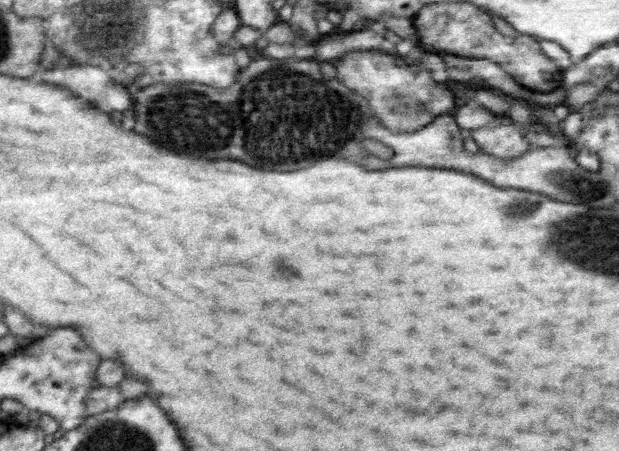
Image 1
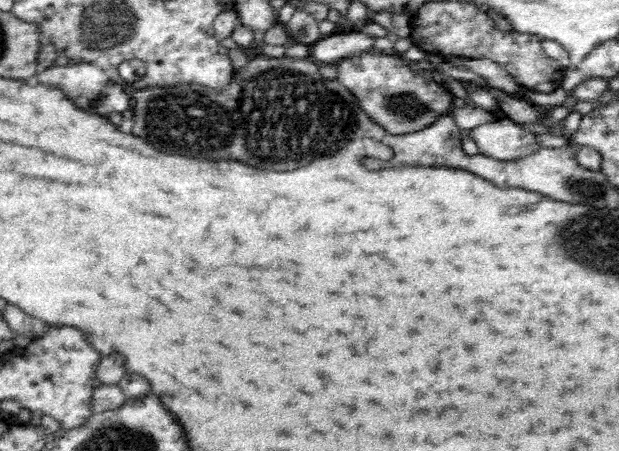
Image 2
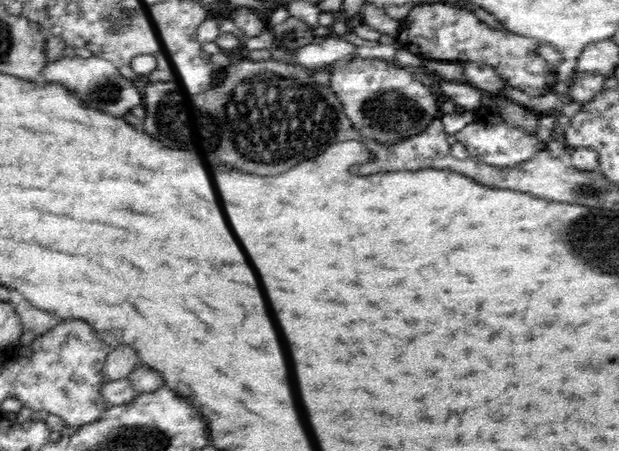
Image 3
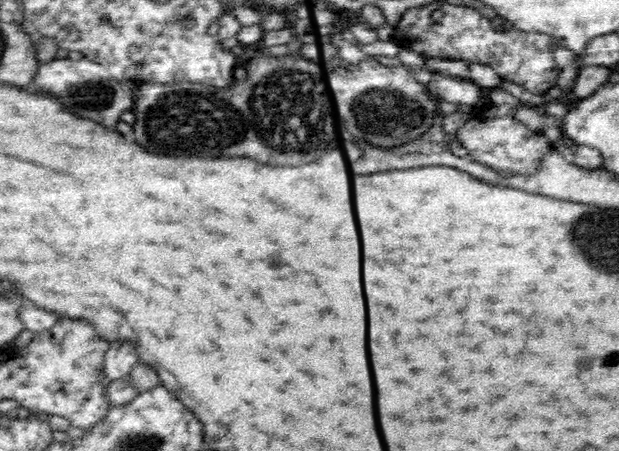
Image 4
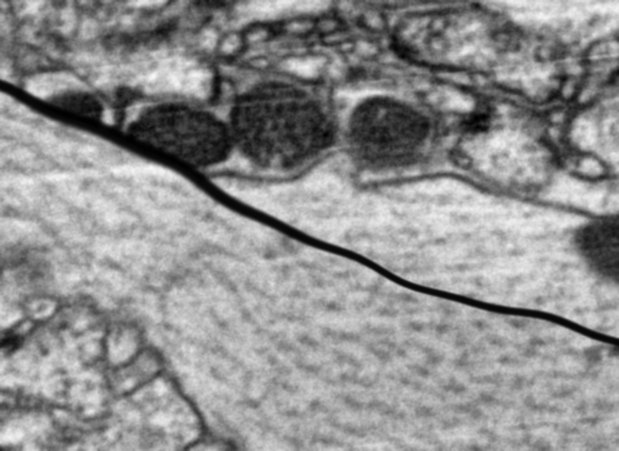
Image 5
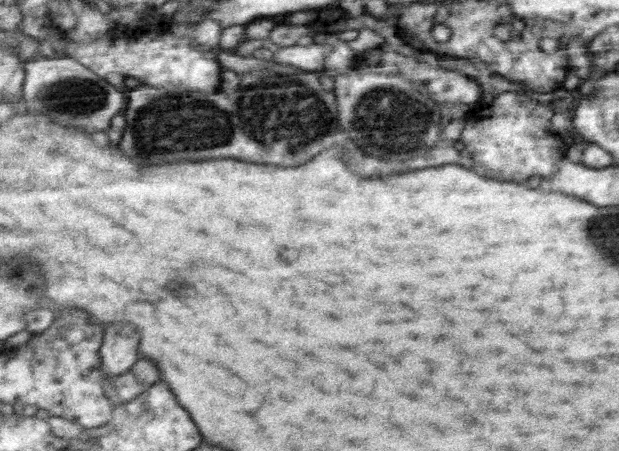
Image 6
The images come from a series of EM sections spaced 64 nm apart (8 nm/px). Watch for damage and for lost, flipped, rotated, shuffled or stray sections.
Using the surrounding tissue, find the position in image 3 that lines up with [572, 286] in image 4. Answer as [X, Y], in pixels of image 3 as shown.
[575, 286]

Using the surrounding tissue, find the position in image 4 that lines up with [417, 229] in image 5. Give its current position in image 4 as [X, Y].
[412, 222]

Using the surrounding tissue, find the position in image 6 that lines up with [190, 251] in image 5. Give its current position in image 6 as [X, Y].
[184, 265]

